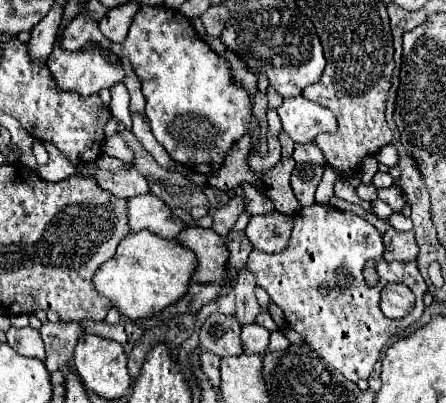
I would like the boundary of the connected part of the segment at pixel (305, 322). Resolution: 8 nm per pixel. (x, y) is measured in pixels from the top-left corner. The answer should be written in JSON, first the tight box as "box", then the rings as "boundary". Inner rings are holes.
{"box":[247,203,427,381],"boundary":[[[315,203],[313,207],[305,207],[299,213],[293,215],[295,217],[295,227],[289,239],[289,245],[279,251],[279,253],[263,253],[259,249],[253,249],[249,253],[247,259],[247,267],[253,271],[253,275],[257,277],[257,285],[261,289],[265,289],[271,297],[273,303],[277,303],[283,313],[285,313],[285,323],[289,329],[295,329],[297,333],[301,333],[305,337],[305,341],[337,371],[341,371],[349,381],[359,381],[359,379],[367,379],[373,373],[373,365],[377,363],[381,349],[401,331],[405,331],[407,327],[411,327],[413,323],[419,321],[425,305],[423,305],[423,295],[427,291],[425,279],[421,277],[417,263],[387,263],[383,259],[383,239],[379,235],[379,231],[367,223],[365,219],[361,219],[359,215],[351,213],[351,211],[339,211],[331,205],[319,205]],[[367,261],[375,261],[377,263],[377,273],[379,273],[379,283],[375,287],[367,287],[365,279],[363,279],[363,267]],[[319,283],[329,283],[329,295],[321,295],[319,293]],[[387,283],[403,283],[407,285],[415,297],[417,303],[413,307],[413,311],[401,319],[387,319],[383,315],[383,311],[379,309],[379,293]]]}

